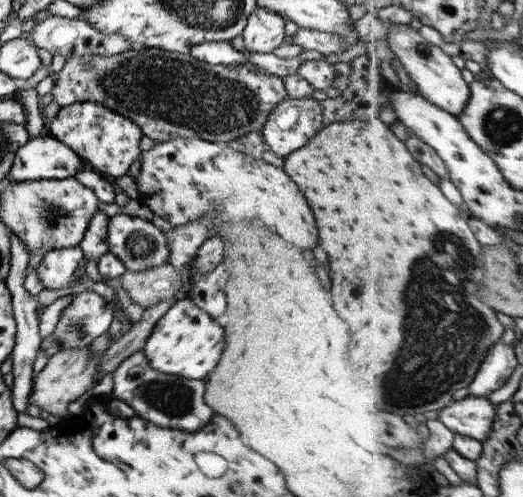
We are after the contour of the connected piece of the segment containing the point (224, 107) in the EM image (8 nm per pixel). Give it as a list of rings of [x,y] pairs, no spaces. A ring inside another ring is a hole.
[[[142,44],[108,58],[69,56],[60,71],[50,75],[54,80],[51,94],[58,106],[96,102],[129,118],[156,143],[180,137],[225,144],[248,132],[259,132],[268,112],[287,98],[283,78],[249,62],[211,65],[188,54],[168,54]]]

